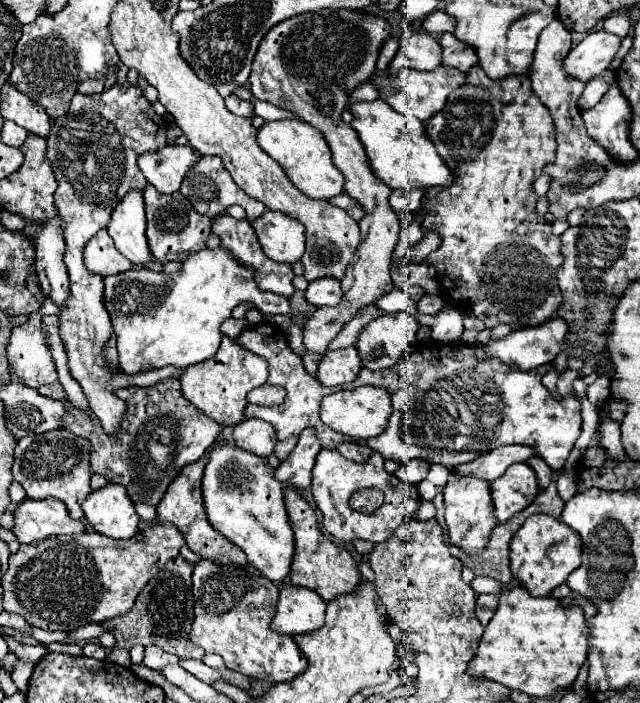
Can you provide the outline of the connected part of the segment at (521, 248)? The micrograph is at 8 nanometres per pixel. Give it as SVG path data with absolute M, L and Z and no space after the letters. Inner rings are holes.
M476 64L462 90L466 90L464 94L450 94L448 96L448 102L444 104L444 110L440 110L438 114L434 114L430 120L428 120L428 126L426 126L426 134L428 138L434 142L438 154L442 156L442 160L448 164L448 168L452 170L452 176L454 176L454 182L448 186L448 188L428 188L424 192L426 200L422 200L422 208L420 208L420 214L424 214L420 226L422 226L422 232L436 232L440 238L442 238L442 244L438 250L434 250L428 258L424 258L426 264L432 264L434 270L436 270L436 278L438 278L438 284L440 284L440 294L442 298L452 304L452 308L468 308L474 312L474 316L478 316L488 328L492 326L498 326L498 324L522 324L522 326L532 326L532 324L544 324L546 320L550 320L554 316L554 312L560 308L562 304L562 294L560 294L560 288L558 288L558 282L556 282L556 268L562 266L562 254L560 254L560 238L556 238L554 234L550 234L550 230L544 230L544 242L536 242L536 236L532 232L532 228L524 228L524 224L538 224L534 222L536 220L536 196L534 196L534 180L542 174L542 168L546 164L552 164L554 158L556 158L556 140L554 140L554 126L552 126L552 118L548 114L548 108L542 106L542 102L536 98L536 94L532 92L532 84L528 80L528 76L508 76L504 80L490 80L482 68Z

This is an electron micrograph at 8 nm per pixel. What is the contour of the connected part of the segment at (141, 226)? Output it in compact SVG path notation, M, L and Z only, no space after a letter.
M130 190L112 210L112 218L106 226L116 250L122 252L132 264L144 264L152 260L146 242L146 216L140 190Z

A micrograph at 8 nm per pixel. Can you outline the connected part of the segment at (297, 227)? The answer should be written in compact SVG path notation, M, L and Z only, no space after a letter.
M264 212L260 218L252 220L258 242L264 254L276 262L294 264L304 254L304 226L280 212Z

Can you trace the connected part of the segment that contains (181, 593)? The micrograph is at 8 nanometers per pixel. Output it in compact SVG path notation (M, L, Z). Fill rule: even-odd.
M182 556L172 558L172 562L166 562L166 566L160 570L160 574L156 574L156 578L152 578L152 582L148 582L148 586L144 586L144 590L140 590L140 594L136 596L136 602L128 614L102 622L100 626L104 626L104 630L108 630L116 638L116 644L112 646L106 660L128 668L130 666L128 650L136 644L158 646L170 654L176 654L178 658L204 658L206 652L202 648L196 648L188 640L188 632L190 632L192 620L194 620L194 600L192 600L192 578L190 576L192 576L192 564Z

